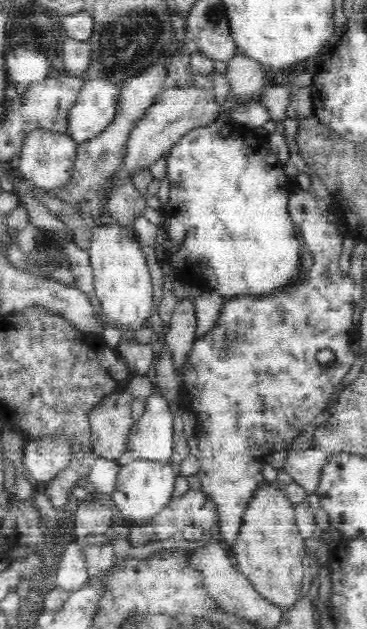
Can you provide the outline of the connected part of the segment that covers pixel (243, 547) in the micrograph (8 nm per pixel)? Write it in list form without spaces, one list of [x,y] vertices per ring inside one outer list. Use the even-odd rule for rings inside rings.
[[[276,484],[259,489],[244,512],[232,546],[238,569],[266,599],[283,610],[292,608],[298,601],[305,571],[305,539],[300,536],[294,515],[292,503]]]

